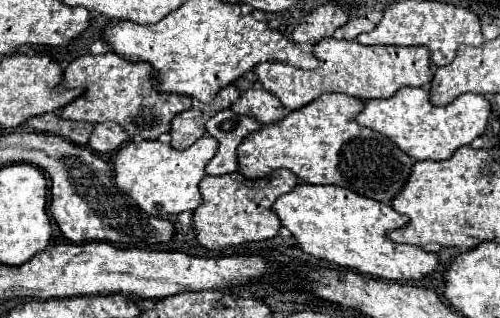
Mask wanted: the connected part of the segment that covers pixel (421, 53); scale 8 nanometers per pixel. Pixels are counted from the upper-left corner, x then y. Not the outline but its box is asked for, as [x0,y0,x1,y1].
[253,37,433,109]

